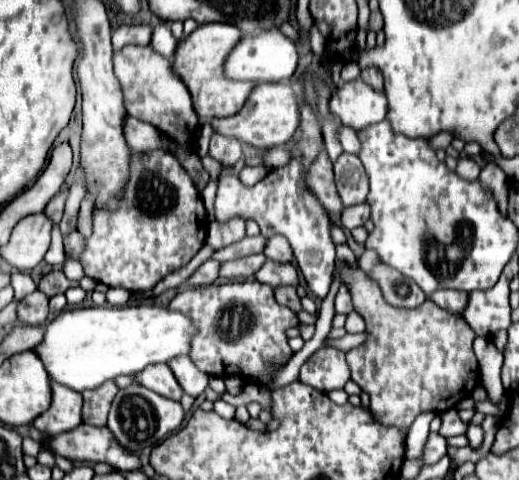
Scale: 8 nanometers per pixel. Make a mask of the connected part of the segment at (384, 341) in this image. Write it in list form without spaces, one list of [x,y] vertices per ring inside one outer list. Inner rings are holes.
[[[342,264],[342,282],[348,284],[354,310],[366,320],[368,338],[364,344],[346,352],[352,380],[370,396],[370,412],[376,422],[394,426],[406,434],[422,412],[446,412],[468,398],[480,384],[478,360],[472,350],[476,338],[468,322],[426,300],[414,310],[386,304],[378,284],[360,268],[350,270]]]

